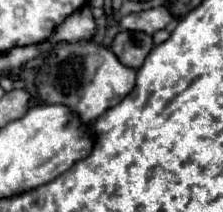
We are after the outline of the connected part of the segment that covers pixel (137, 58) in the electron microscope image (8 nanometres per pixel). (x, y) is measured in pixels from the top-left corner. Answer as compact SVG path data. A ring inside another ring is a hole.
M121 29L111 45L111 51L117 55L117 59L133 69L139 69L143 65L151 49L153 49L151 35L139 31L127 31L127 29Z

